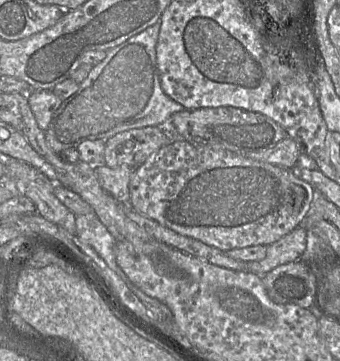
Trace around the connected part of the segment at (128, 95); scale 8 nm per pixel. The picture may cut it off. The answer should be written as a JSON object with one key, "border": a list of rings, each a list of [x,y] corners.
{"border":[[[160,20],[108,50],[104,60],[93,66],[77,91],[62,101],[44,132],[48,145],[55,153],[60,154],[68,148],[77,149],[85,141],[107,141],[123,131],[165,127],[171,115],[185,109],[161,88],[156,63],[159,31]]]}

